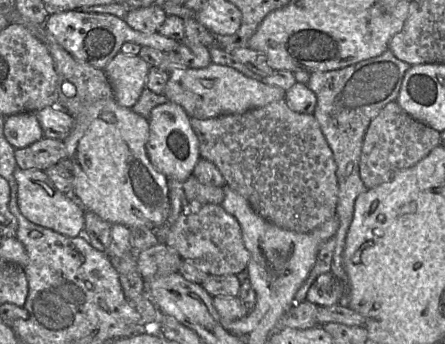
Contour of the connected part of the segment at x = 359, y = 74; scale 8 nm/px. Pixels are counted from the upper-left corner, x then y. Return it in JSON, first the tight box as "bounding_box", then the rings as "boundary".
{"bounding_box":[307,50,411,290],"boundary":[[[386,50],[377,57],[341,69],[313,72],[307,83],[307,87],[315,93],[317,100],[313,115],[320,125],[337,165],[336,217],[339,220],[339,228],[335,235],[336,246],[331,272],[341,281],[345,290],[348,289],[348,275],[343,264],[346,237],[353,219],[355,201],[360,194],[368,190],[360,177],[359,167],[364,136],[370,122],[380,111],[388,103],[397,100],[404,75],[411,66]]]}

